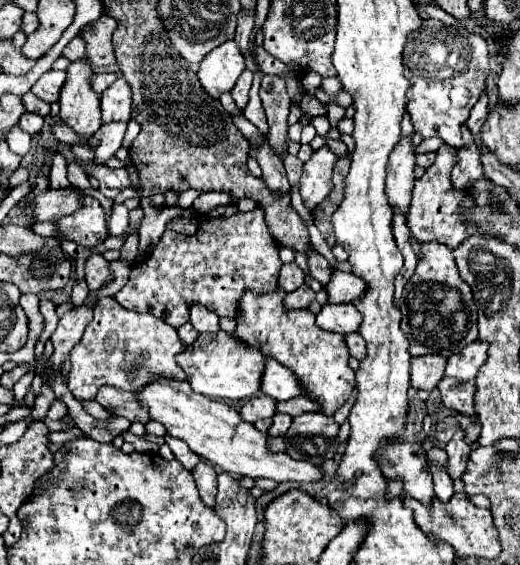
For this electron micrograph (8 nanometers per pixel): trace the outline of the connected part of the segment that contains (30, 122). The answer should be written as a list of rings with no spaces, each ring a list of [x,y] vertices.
[[[24,113],[22,119],[20,119],[20,127],[30,135],[38,133],[42,129],[42,125],[44,125],[44,119],[40,115],[36,115],[36,113]]]

